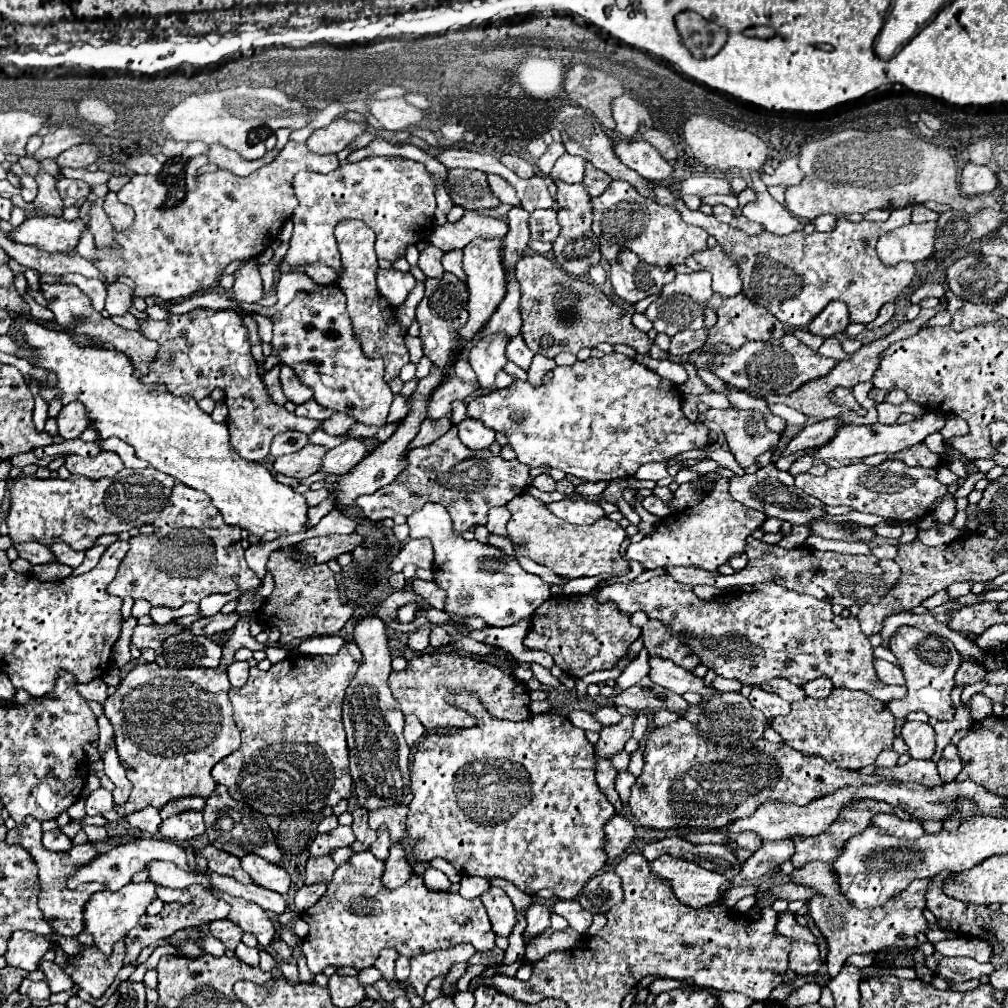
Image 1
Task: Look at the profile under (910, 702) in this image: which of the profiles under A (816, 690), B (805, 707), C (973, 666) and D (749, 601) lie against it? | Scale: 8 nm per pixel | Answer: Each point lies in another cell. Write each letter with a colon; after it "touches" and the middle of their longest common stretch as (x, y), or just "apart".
A: apart
B: touches (890, 711)
C: touches (956, 671)
D: touches (901, 696)

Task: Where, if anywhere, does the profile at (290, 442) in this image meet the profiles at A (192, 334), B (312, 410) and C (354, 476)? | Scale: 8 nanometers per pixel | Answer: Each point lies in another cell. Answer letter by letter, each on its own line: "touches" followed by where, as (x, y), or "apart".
A: touches (285, 432)
B: apart
C: apart

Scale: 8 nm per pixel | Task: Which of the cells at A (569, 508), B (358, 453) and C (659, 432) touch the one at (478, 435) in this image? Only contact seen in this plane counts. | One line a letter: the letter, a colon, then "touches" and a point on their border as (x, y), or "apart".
A: apart
B: apart
C: touches (482, 423)

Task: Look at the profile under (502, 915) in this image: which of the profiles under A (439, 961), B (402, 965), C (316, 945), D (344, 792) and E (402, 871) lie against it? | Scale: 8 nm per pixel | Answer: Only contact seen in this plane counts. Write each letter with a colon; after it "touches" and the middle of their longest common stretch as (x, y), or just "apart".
A: apart
B: apart
C: touches (488, 917)
D: apart
E: apart

